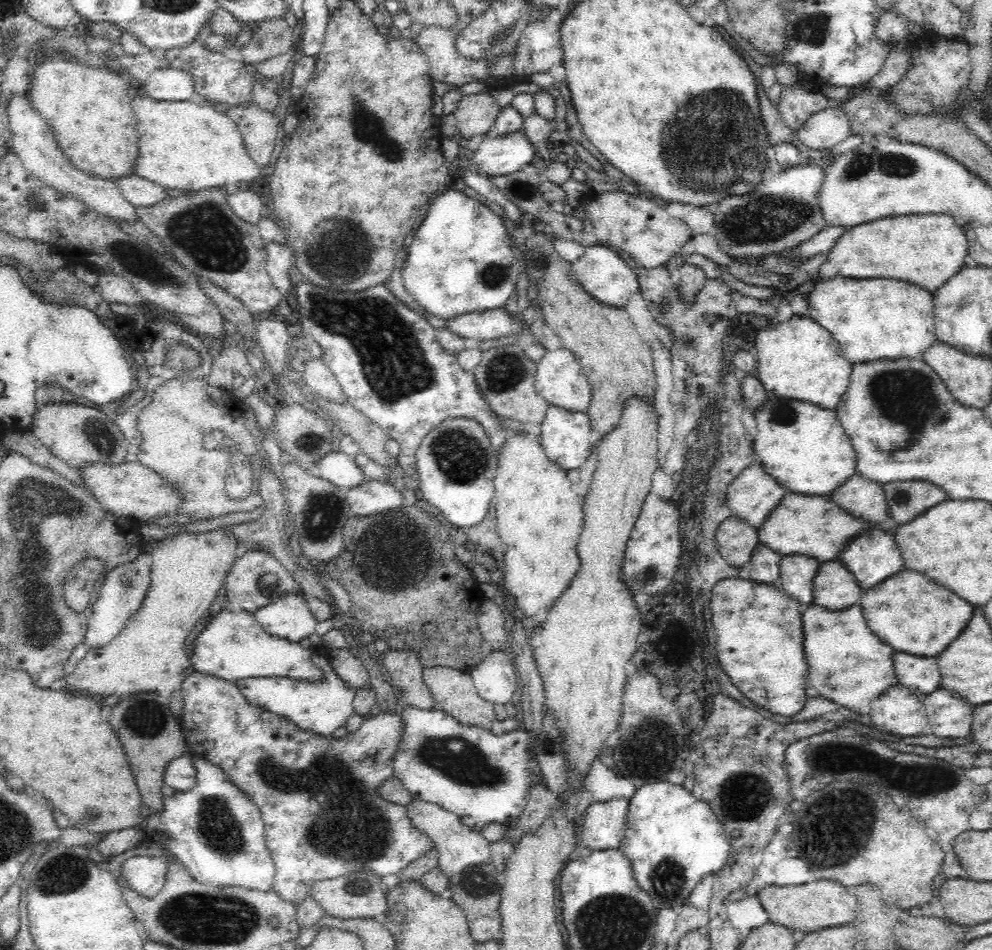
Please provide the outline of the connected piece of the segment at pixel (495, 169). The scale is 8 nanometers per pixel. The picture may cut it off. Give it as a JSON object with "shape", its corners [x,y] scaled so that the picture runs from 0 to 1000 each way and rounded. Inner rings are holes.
{"shape":[[[528,137],[490,146],[478,160],[476,178],[492,186],[515,184],[538,168],[540,157]]]}

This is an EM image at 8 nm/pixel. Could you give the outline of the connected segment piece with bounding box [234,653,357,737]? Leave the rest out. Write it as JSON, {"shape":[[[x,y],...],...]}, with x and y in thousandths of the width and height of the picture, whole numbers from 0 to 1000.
{"shape":[[[314,687],[315,697],[327,708],[326,717],[313,719],[290,713],[238,714],[236,720],[250,740],[262,744],[276,753],[286,755],[306,773],[319,772],[333,776],[337,768],[348,764],[356,753],[356,739],[360,725],[347,718],[335,703],[333,696],[320,687]]]}

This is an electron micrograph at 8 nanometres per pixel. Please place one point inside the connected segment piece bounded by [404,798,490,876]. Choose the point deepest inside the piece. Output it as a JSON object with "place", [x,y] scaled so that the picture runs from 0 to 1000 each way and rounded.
{"place":[462,892]}

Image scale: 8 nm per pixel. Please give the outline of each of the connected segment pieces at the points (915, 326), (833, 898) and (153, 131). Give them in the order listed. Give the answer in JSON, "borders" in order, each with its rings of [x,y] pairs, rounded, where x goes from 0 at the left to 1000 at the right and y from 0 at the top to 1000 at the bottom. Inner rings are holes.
{"borders":[[[[841,292],[824,297],[814,315],[814,333],[845,359],[849,374],[859,383],[881,381],[885,378],[925,377],[945,358],[941,309],[919,298],[905,294]]],[[[825,926],[825,928],[814,928],[804,933],[776,932],[767,937],[763,944],[776,971],[792,975],[796,979],[808,979],[810,983],[817,983],[827,977],[839,977],[839,975],[849,975],[859,971],[865,960],[863,943],[859,941],[861,937],[855,939],[855,935],[845,928]]],[[[137,100],[132,105],[133,114],[135,115],[138,126],[138,139],[141,141],[139,145],[139,162],[137,162],[137,171],[133,173],[133,183],[140,186],[153,189],[155,194],[163,196],[166,200],[169,198],[177,198],[177,200],[184,200],[190,202],[198,202],[199,200],[206,200],[214,197],[227,197],[227,198],[240,198],[247,195],[249,192],[254,192],[263,186],[262,176],[252,166],[248,155],[246,155],[246,148],[244,148],[244,141],[242,137],[237,133],[237,129],[227,121],[226,118],[218,117],[213,109],[201,109],[195,105],[185,107],[165,107],[155,105],[147,100]]]]}

